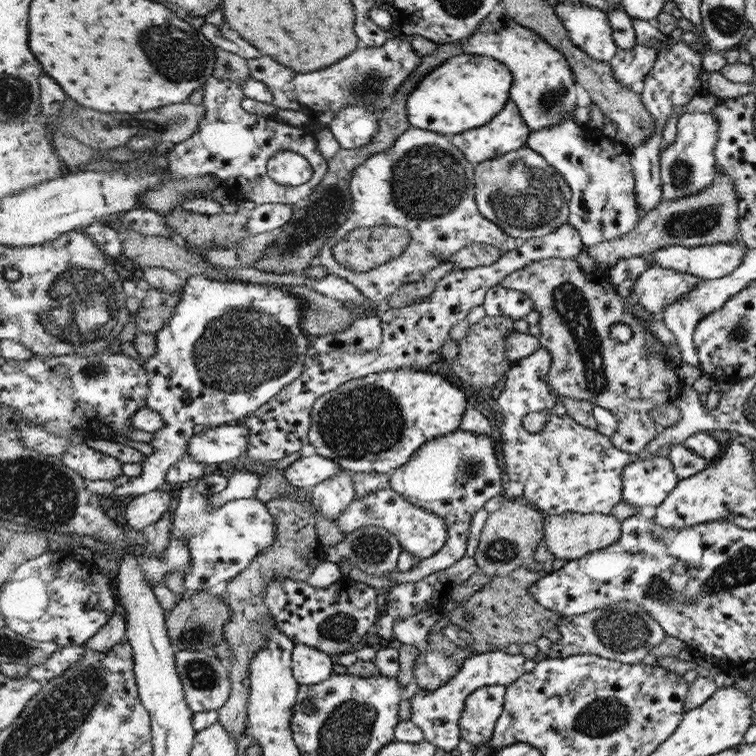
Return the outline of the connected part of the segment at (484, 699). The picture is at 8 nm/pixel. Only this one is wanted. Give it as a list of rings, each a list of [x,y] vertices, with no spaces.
[[[500,684],[484,686],[466,698],[459,722],[462,739],[479,747],[493,737],[495,724],[503,714],[506,689]]]

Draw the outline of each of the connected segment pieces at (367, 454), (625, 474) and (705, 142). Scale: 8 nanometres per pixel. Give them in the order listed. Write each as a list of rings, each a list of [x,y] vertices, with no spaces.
[[[392,369],[348,381],[338,388],[335,388],[334,391],[327,392],[326,395],[320,396],[320,398],[316,400],[315,406],[312,407],[310,443],[316,448],[318,456],[328,457],[330,460],[335,461],[336,464],[340,466],[340,469],[344,469],[352,474],[357,472],[385,472],[389,474],[397,468],[404,466],[404,464],[408,462],[408,459],[410,459],[411,456],[415,454],[415,451],[418,451],[424,443],[438,439],[440,435],[447,435],[459,430],[459,428],[462,427],[460,421],[462,420],[462,416],[464,416],[464,410],[466,410],[466,395],[453,383],[450,383],[444,375],[412,369]]]
[[[665,454],[636,457],[622,472],[622,501],[638,509],[658,506],[679,484],[672,460]]]
[[[688,112],[678,120],[678,134],[674,144],[664,144],[660,153],[662,201],[686,199],[708,189],[715,180],[718,161],[715,156],[719,125],[710,112]]]

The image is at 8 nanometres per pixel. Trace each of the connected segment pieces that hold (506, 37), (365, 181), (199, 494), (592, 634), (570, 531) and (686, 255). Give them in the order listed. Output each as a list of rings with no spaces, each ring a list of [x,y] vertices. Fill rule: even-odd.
[[[491,12],[479,25],[480,27],[476,28],[474,33],[472,32],[460,41],[462,44],[460,54],[494,57],[502,65],[507,66],[514,77],[514,83],[511,85],[511,100],[518,106],[530,132],[537,132],[552,125],[560,125],[576,108],[576,84],[574,84],[570,65],[566,62],[564,54],[548,44],[548,41],[535,30],[521,25],[507,15]]]
[[[409,128],[398,136],[390,148],[376,153],[351,173],[349,191],[352,204],[346,222],[321,248],[316,264],[352,283],[358,292],[376,304],[394,294],[406,283],[418,282],[428,271],[451,260],[456,252],[472,245],[490,245],[506,253],[521,240],[511,237],[495,222],[488,220],[475,200],[475,165],[452,144],[449,136]],[[372,226],[402,227],[410,232],[410,241],[398,257],[369,271],[358,272],[334,259],[332,248],[346,233]]]
[[[221,473],[208,475],[181,489],[173,532],[189,542],[193,553],[193,568],[185,578],[186,597],[234,579],[277,540],[275,520],[264,501],[254,497],[231,500],[220,508],[210,506],[208,496],[224,492],[227,486],[228,478]]]
[[[619,602],[614,606],[586,612],[579,617],[561,617],[558,632],[562,639],[552,643],[543,656],[564,658],[579,654],[596,655],[622,664],[640,662],[666,636],[662,625],[636,602]]]
[[[566,511],[559,515],[549,515],[545,545],[548,551],[558,559],[579,560],[584,555],[611,547],[622,536],[622,521],[612,513],[578,513]]]
[[[742,238],[736,244],[712,244],[686,248],[670,246],[652,251],[648,256],[650,263],[662,265],[664,268],[676,269],[704,280],[714,280],[728,276],[744,262],[747,246]]]

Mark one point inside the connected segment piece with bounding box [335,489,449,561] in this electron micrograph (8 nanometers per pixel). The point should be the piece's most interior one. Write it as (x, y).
(422, 533)

